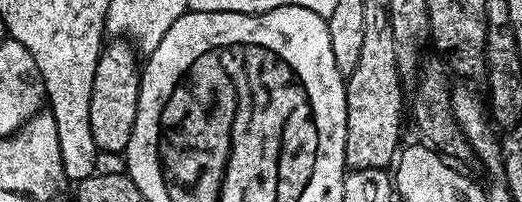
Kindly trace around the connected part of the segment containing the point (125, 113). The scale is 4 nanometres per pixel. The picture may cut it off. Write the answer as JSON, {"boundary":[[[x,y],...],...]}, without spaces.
{"boundary":[[[121,41],[110,43],[113,44],[102,50],[95,65],[95,81],[91,85],[91,137],[95,137],[98,152],[120,156],[127,149],[135,129],[143,67],[132,46]]]}

